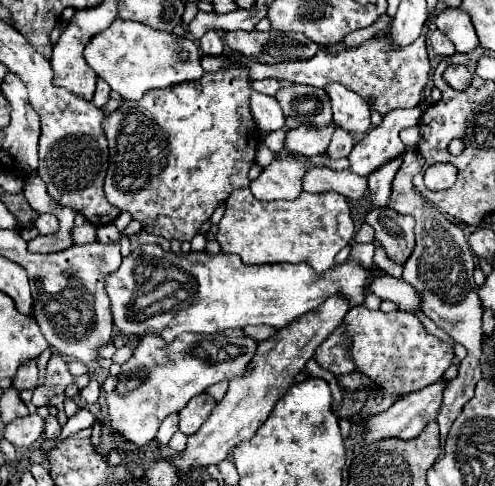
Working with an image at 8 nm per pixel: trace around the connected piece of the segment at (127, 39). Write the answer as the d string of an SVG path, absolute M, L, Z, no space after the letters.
M115 18L113 24L95 34L85 46L85 62L125 100L139 100L147 90L167 88L179 82L197 80L203 74L199 50L187 36L155 30L143 22Z

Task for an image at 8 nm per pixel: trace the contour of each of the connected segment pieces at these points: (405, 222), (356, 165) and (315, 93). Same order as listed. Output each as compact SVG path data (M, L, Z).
M373 208L367 212L365 222L373 226L375 238L383 244L387 256L397 262L405 264L415 248L415 220L413 216L403 216L393 208Z
M419 106L389 112L383 124L365 134L349 152L347 160L351 172L359 176L369 176L369 172L373 172L373 168L379 168L379 164L385 164L385 160L403 154L405 150L399 140L399 132L407 126L417 126L419 118L421 118Z
M291 84L287 88L281 88L275 94L275 98L285 114L287 128L299 128L299 126L325 128L331 126L333 122L329 94L321 88Z

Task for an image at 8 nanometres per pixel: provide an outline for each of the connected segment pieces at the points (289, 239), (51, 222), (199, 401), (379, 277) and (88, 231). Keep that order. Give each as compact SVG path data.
M249 188L235 190L225 202L225 214L219 222L217 242L221 244L221 252L237 254L245 264L267 264L267 260L283 260L293 264L309 264L315 272L329 270L335 262L335 254L345 248L355 236L355 224L351 218L351 210L347 206L347 198L337 192L321 192L321 194L307 194L303 192L297 200L271 200L263 202L257 200Z
M41 214L37 218L37 222L35 222L39 234L53 234L57 230L57 224L59 222L57 222L57 218L53 214Z
M199 394L189 400L189 404L179 412L179 430L183 434L193 434L201 428L201 424L209 418L213 408L217 406L217 400L209 394Z
M377 272L369 282L369 292L379 296L381 300L391 300L397 304L399 310L417 314L421 310L421 296L411 284L405 284L403 278L395 278L391 274Z
M86 223L82 226L76 226L73 229L73 244L81 245L92 242L96 239L96 226L91 223Z

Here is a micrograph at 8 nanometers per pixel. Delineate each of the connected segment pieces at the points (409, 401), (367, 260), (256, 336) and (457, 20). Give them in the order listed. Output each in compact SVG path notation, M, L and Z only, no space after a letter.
M441 378L437 380L435 384L429 384L427 388L423 390L417 390L417 392L409 392L405 396L401 396L387 412L379 414L379 416L373 416L369 420L365 420L369 432L365 436L365 442L375 442L375 440L381 440L381 438L389 438L389 436L395 436L395 438L415 438L429 420L435 420L437 418L437 410L441 406L441 400L443 400L443 390L447 388L449 380Z
M353 242L353 244L351 244L349 260L355 260L355 262L359 262L363 268L369 270L369 268L375 266L373 254L375 254L375 246L373 246L373 244L359 244L359 242Z
M257 326L257 328L243 328L255 342L261 342L261 340L267 340L269 336L273 336L277 330L275 328L265 328L265 326Z
M445 8L437 14L435 26L455 44L457 52L473 52L479 46L475 28L465 12L459 12L459 8Z

